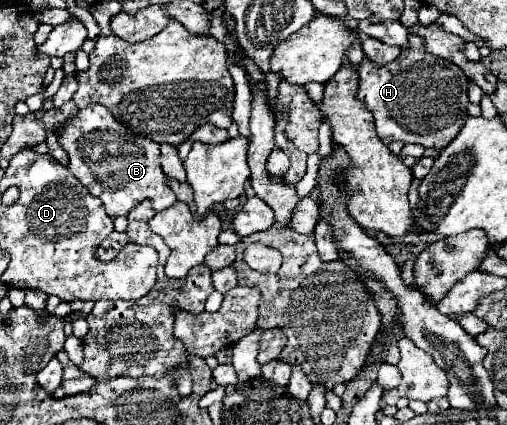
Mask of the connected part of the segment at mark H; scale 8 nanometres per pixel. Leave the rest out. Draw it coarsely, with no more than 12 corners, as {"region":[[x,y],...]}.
{"region":[[362,60],[378,138],[442,150],[464,126],[468,78]]}

